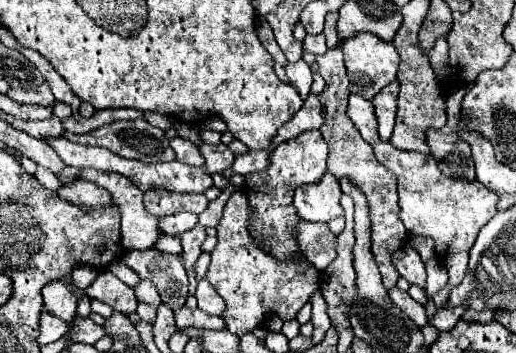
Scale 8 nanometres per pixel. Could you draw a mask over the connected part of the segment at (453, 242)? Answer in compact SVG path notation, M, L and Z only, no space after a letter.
M351 94L349 98L349 108L347 114L351 116L353 124L361 132L363 140L367 140L373 150L377 160L395 174L397 178L397 192L399 192L399 218L405 224L407 232L413 236L423 236L423 238L433 238L435 240L435 252L437 258L444 260L443 265L447 268L449 279L447 288L437 292L433 296L433 302L437 308L447 306L449 290L455 288L465 272L467 272L467 260L469 260L469 250L479 234L479 230L495 216L497 212L497 194L485 188L479 180L467 182L467 180L455 180L447 178L439 168L437 162L431 154L419 154L419 152L405 152L397 150L389 142L383 142L377 136L377 120L373 112L371 100Z

